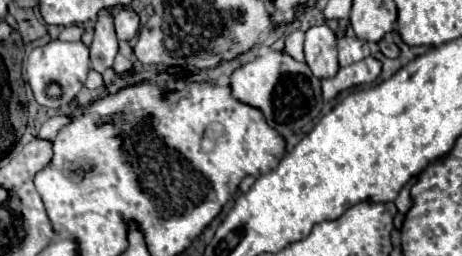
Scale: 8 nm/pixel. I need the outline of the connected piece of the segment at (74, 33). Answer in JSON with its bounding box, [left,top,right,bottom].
[58,25,82,41]

